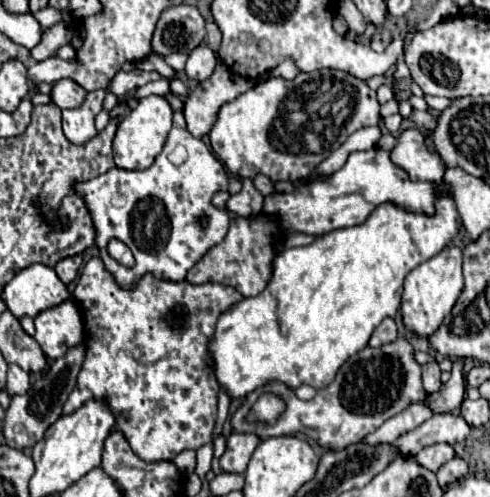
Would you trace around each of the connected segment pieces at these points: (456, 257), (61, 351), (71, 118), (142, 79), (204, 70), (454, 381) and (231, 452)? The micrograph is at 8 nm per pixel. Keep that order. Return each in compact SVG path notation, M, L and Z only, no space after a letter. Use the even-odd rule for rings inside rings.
M447 245L441 253L413 269L405 279L405 291L403 291L403 323L409 331L427 337L431 335L441 323L447 313L451 313L457 297L463 289L463 275L461 275L461 263L463 263L463 249L455 245Z
M73 301L45 309L35 317L35 341L49 359L59 359L83 339L83 323Z
M103 89L91 91L79 107L63 111L63 133L71 143L81 145L95 137L95 117L103 109L104 99Z
M133 69L133 71L119 71L113 79L111 79L111 83L109 83L109 87L107 87L107 91L111 91L111 93L115 93L117 97L125 97L127 93L133 93L137 87L141 87L141 85L145 85L145 83L149 83L149 81L155 81L155 79L159 79L161 75L159 73L145 73L145 71L141 71L141 69Z
M199 45L197 49L193 49L189 53L187 65L185 65L185 73L189 79L195 81L205 81L213 75L213 69L217 67L217 55L213 49L209 49L207 45Z
M457 359L451 369L451 379L443 383L437 393L429 393L427 403L437 413L451 413L461 407L463 399L465 399L465 369L463 369L463 361Z
M233 433L227 441L227 451L223 453L221 469L227 473L245 473L253 451L261 443L255 433Z

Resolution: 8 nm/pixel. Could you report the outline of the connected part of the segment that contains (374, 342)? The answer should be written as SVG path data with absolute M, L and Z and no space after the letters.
M383 321L383 323L375 329L369 345L371 345L371 347L381 347L381 345L391 343L391 341L395 341L395 339L397 339L397 325L395 325L395 321Z

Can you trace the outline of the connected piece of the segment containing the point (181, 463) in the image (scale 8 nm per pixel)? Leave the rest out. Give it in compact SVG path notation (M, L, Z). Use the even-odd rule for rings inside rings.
M187 449L185 453L179 453L179 455L173 459L173 463L181 469L181 473L191 475L193 469L195 469L195 451L193 451L193 449Z

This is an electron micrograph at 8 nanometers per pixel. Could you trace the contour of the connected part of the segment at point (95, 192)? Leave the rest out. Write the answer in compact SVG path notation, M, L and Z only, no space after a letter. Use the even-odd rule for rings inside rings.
M175 111L167 143L147 171L125 171L113 167L85 183L85 203L93 215L97 247L107 271L115 275L121 287L133 287L143 273L153 273L155 277L169 281L183 281L187 271L213 245L225 239L229 215L225 209L217 209L211 199L217 191L225 191L227 185L229 177L221 161L201 139L187 131L183 113ZM111 239L119 239L131 249L135 267L123 267L107 253Z

